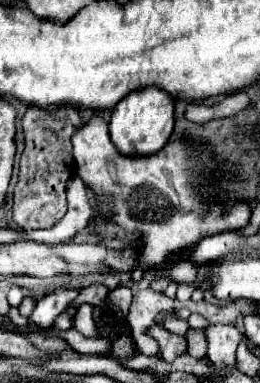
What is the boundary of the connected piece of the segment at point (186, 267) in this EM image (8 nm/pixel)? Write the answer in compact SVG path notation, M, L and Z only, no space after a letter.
M188 258L176 260L174 264L166 268L170 268L170 276L174 276L176 282L194 282L196 280L196 268Z

